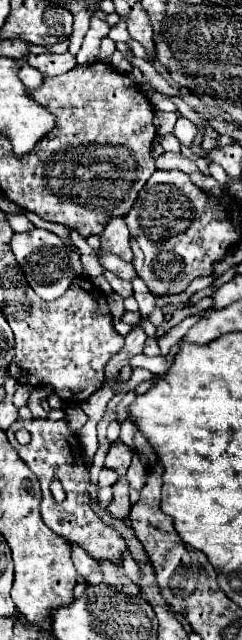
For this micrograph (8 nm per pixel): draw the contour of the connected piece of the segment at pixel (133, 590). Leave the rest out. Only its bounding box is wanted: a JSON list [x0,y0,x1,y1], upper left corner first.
[99,562,139,596]

